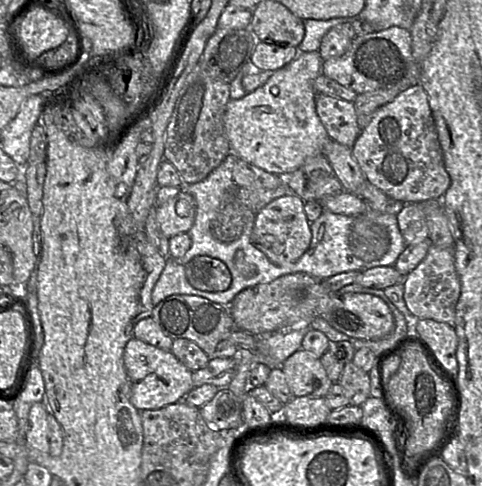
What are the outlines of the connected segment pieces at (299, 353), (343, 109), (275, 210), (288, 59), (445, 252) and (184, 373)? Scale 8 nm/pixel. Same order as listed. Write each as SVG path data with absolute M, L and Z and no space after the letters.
M300 348L281 365L294 397L324 397L333 382L315 355Z
M315 93L316 112L329 137L352 149L361 133L352 102Z
M291 192L274 199L257 213L251 242L272 263L285 266L297 261L309 248L312 236L310 225L304 211L303 199Z
M258 41L251 61L262 71L276 71L291 63L299 54L298 47L283 41L268 44Z
M431 244L425 258L403 278L404 300L410 313L418 319L431 319L455 328L456 305L461 285L455 268L454 247Z
M135 337L124 348L123 362L131 385L130 401L137 410L156 410L182 401L194 388L192 371L171 351L162 350Z

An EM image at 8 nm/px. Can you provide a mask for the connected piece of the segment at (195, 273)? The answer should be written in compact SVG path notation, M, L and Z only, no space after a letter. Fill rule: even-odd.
M206 255L193 257L184 265L188 282L196 289L206 292L221 292L229 288L231 273L221 260Z

